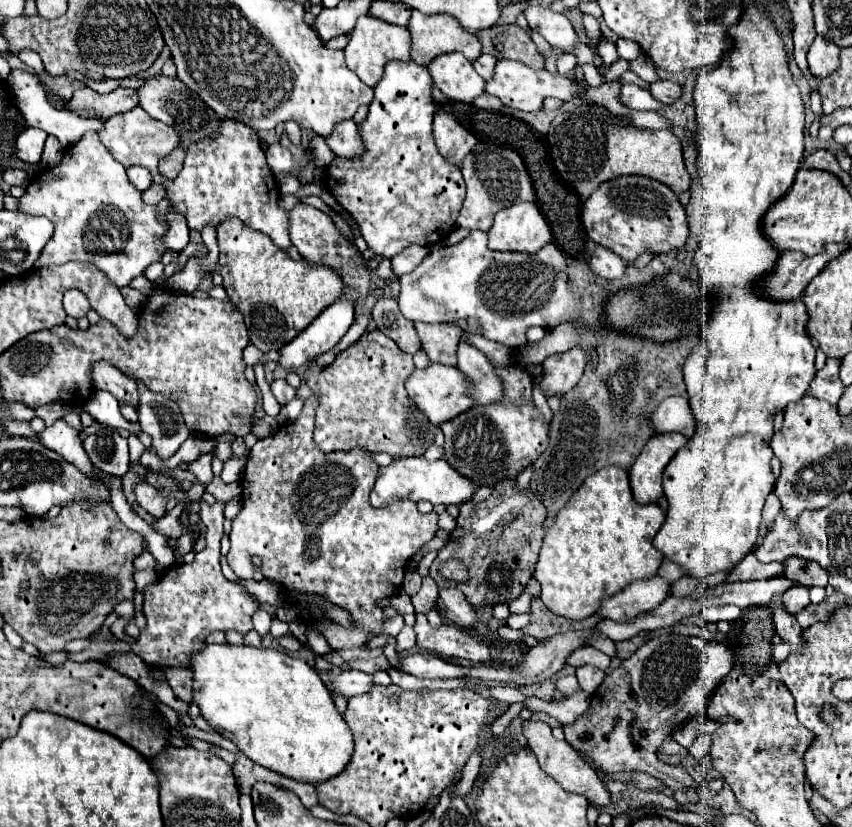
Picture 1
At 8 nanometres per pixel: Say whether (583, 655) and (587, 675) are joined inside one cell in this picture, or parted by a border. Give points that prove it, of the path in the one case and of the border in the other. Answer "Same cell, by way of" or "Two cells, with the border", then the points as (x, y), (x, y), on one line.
Two cells, with the border (577, 669), (585, 665), (592, 665), (596, 666), (596, 668), (601, 668), (602, 670), (607, 671)

